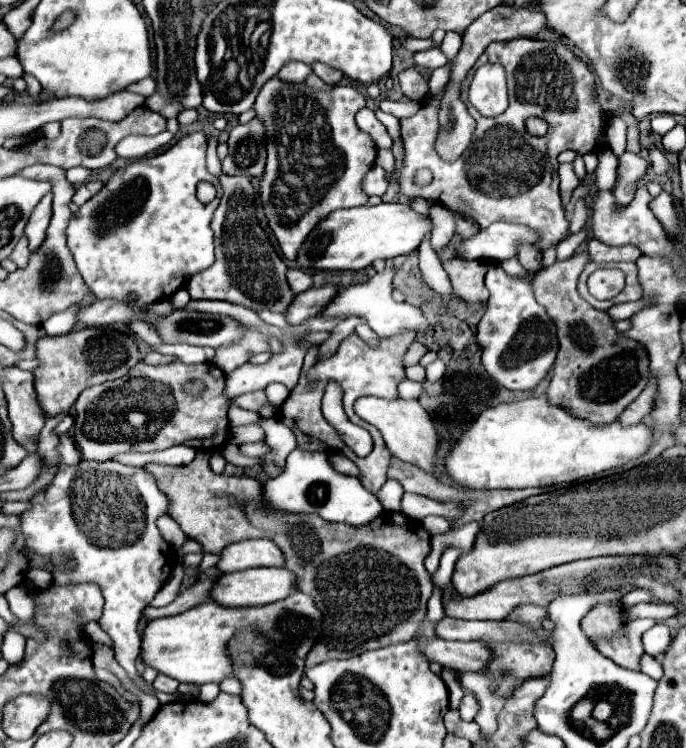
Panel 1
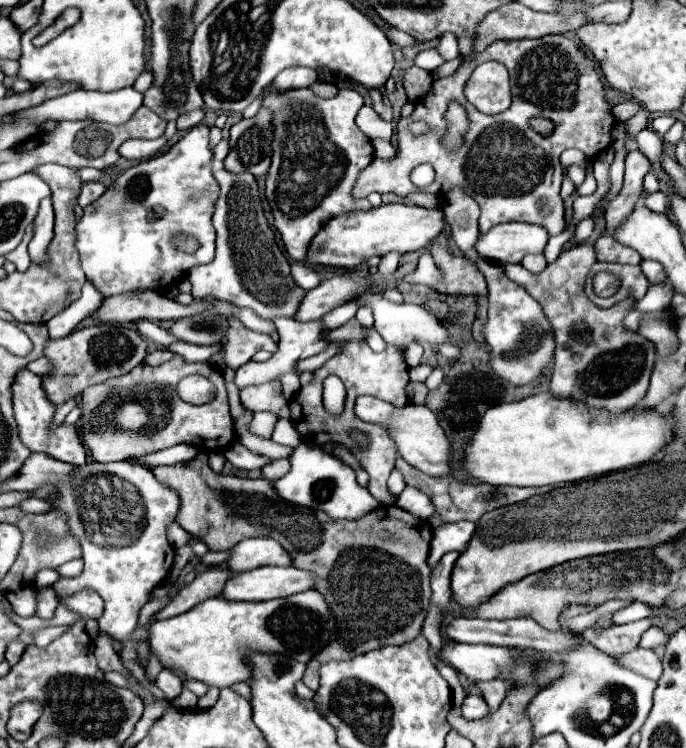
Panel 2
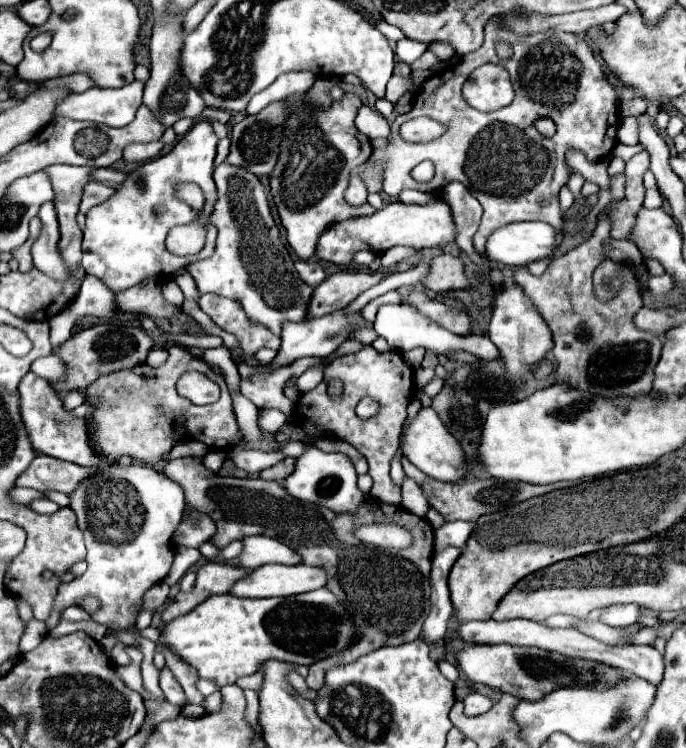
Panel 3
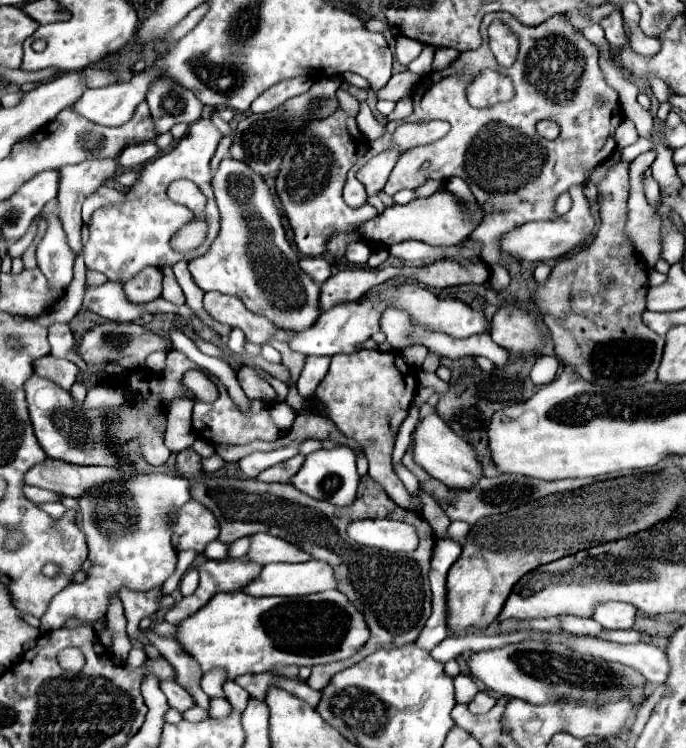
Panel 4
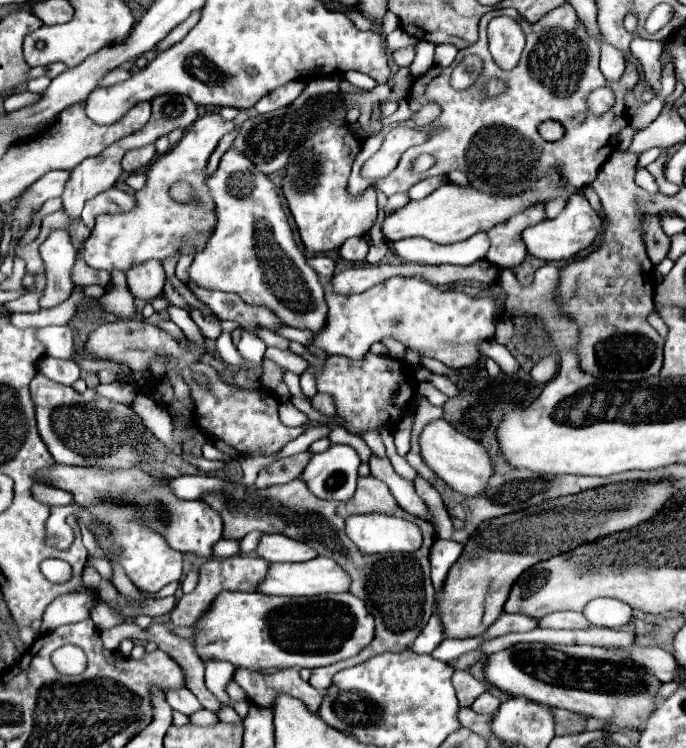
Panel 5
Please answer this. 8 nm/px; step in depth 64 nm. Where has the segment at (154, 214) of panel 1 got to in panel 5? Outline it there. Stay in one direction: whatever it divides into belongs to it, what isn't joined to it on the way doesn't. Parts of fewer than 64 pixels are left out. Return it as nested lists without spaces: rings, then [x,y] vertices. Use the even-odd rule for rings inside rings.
[[[210,112],[200,116],[190,130],[184,134],[184,138],[174,146],[168,154],[162,154],[156,162],[150,164],[146,176],[146,188],[136,192],[136,208],[126,214],[102,214],[96,218],[96,226],[90,234],[90,238],[84,242],[84,258],[92,268],[100,270],[128,270],[132,264],[140,264],[144,260],[164,260],[172,256],[178,248],[182,248],[182,254],[186,254],[192,246],[200,252],[212,234],[212,228],[216,224],[214,204],[208,196],[208,188],[204,184],[206,174],[206,162],[216,148],[218,140],[234,130],[232,120],[224,120],[218,112]],[[174,182],[188,182],[194,188],[194,196],[202,202],[176,202],[170,196],[170,186]]]

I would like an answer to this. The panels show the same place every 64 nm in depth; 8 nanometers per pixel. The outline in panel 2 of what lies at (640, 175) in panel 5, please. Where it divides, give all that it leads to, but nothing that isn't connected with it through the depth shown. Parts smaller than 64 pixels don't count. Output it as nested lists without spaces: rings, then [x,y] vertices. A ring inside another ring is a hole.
[[[654,192],[654,194],[648,194],[646,198],[644,198],[644,204],[646,204],[646,208],[650,208],[650,210],[654,210],[654,212],[660,212],[660,214],[666,214],[668,212],[668,208],[670,208],[670,198],[668,198],[668,194],[664,194],[664,192]]]

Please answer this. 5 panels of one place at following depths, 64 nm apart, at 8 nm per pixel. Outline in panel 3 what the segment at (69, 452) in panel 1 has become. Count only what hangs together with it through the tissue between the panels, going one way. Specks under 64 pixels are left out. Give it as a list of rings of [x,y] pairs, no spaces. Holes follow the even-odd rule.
[[[28,372],[24,380],[20,382],[20,408],[22,408],[22,420],[28,430],[32,446],[46,456],[60,458],[66,462],[82,464],[82,466],[94,466],[104,464],[104,458],[94,450],[90,444],[90,430],[88,420],[74,418],[72,412],[64,410],[62,396],[50,386],[48,380],[36,376],[34,372]]]

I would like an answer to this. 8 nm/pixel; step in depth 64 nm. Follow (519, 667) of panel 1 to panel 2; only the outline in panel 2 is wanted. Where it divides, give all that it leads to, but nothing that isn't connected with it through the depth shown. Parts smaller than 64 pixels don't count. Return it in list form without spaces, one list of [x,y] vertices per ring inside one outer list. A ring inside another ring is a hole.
[[[490,680],[490,682],[478,682],[478,686],[484,690],[484,700],[490,706],[490,712],[494,712],[496,706],[500,706],[500,702],[504,700],[506,690],[512,688],[512,682],[504,682],[504,680]]]

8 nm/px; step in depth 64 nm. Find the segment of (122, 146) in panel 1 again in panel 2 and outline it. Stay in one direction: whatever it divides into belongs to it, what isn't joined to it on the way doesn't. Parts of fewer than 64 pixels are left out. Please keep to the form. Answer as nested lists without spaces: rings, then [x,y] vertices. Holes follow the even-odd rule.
[[[164,136],[156,140],[126,140],[120,146],[120,154],[128,160],[146,160],[156,156],[164,144],[166,144]]]

